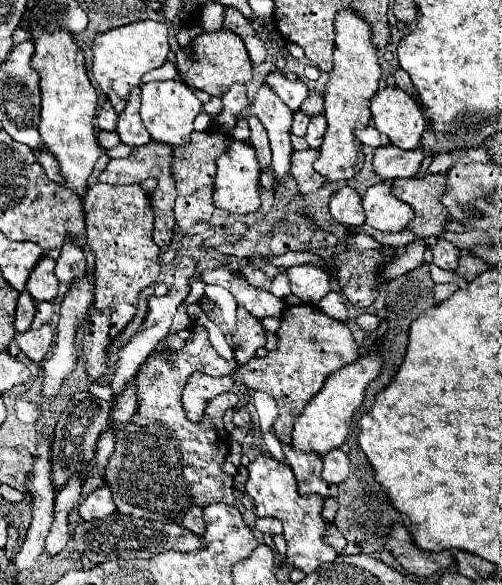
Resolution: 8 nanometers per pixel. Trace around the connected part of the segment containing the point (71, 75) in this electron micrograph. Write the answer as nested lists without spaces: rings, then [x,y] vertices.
[[[32,24],[32,36],[36,38],[36,52],[32,58],[32,66],[40,72],[40,90],[42,90],[42,112],[40,112],[40,136],[44,140],[44,148],[56,158],[60,166],[60,174],[64,182],[62,188],[80,194],[80,198],[88,190],[88,176],[100,156],[100,148],[94,136],[94,112],[96,112],[96,90],[90,84],[84,68],[84,54],[74,44],[74,38],[68,32],[48,34]]]

